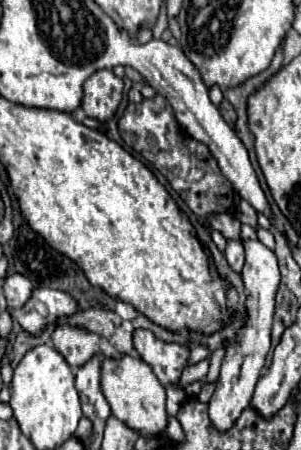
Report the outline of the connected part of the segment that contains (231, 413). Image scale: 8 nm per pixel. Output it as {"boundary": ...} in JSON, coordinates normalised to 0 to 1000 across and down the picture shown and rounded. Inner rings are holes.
{"boundary":[[[807,533],[814,551],[814,591],[801,600],[814,649],[821,649],[821,720],[794,733],[767,773],[754,773],[754,791],[734,809],[734,831],[714,858],[714,871],[694,889],[694,933],[728,960],[754,960],[807,911],[827,907],[847,858],[867,840],[867,822],[880,809],[880,791],[900,764],[900,720],[914,693],[914,649],[927,636],[927,591],[914,560],[874,547],[860,533]]]}

